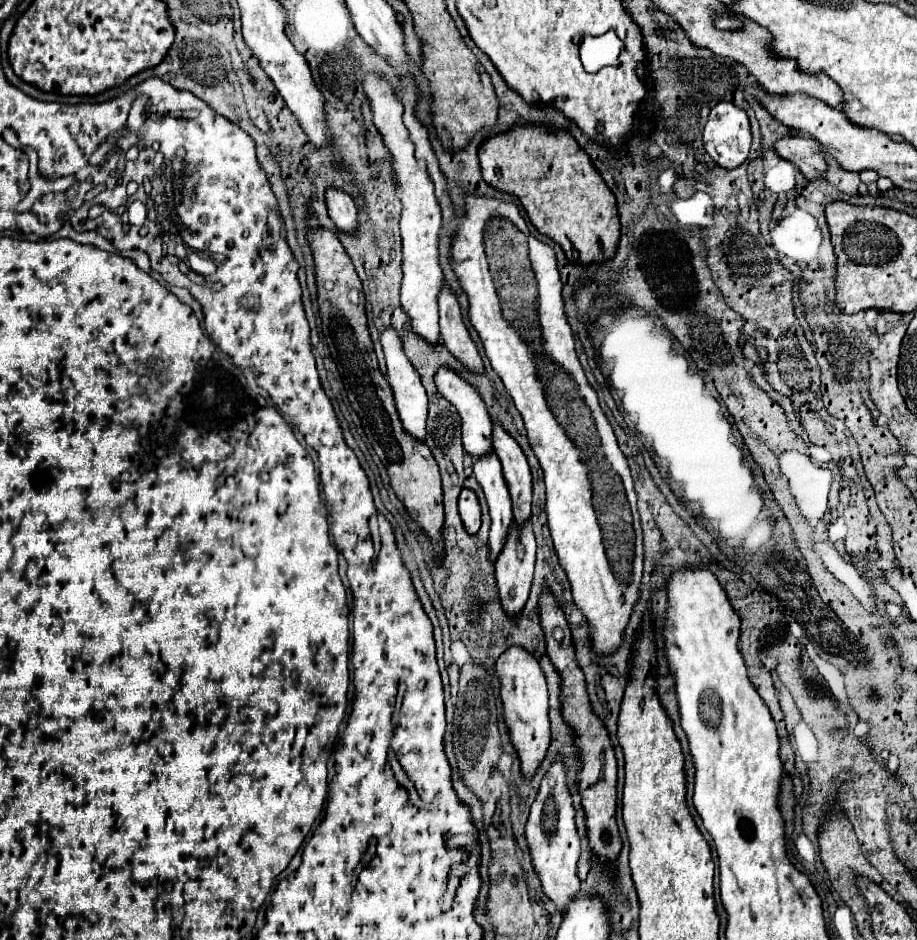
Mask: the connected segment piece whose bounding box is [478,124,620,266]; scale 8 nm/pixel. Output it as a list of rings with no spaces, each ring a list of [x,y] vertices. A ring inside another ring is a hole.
[[[544,124],[514,126],[508,132],[484,140],[478,148],[478,160],[480,160],[482,178],[500,192],[516,194],[524,210],[528,212],[530,222],[538,228],[538,232],[558,242],[564,248],[570,262],[578,262],[586,266],[592,262],[604,262],[616,254],[616,246],[620,240],[616,198],[606,186],[606,182],[602,180],[602,176],[598,174],[598,170],[594,168],[588,154],[584,154],[584,150],[566,130],[552,132]]]

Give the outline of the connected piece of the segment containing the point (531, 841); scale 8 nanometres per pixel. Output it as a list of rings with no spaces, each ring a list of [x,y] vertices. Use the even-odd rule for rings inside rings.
[[[562,762],[552,764],[552,770],[548,770],[548,774],[540,784],[538,796],[530,810],[530,818],[526,822],[526,842],[534,872],[538,874],[542,884],[542,892],[554,902],[556,910],[564,914],[564,908],[568,908],[568,900],[572,900],[572,896],[576,896],[576,892],[580,890],[580,880],[576,874],[576,862],[580,856],[580,838],[574,824],[572,796],[566,786]]]

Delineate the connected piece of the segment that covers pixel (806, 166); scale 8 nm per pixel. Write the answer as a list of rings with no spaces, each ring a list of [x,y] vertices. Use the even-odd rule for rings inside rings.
[[[794,134],[788,138],[780,138],[774,144],[774,150],[780,158],[792,162],[808,180],[824,178],[824,154],[820,144],[816,144],[816,140],[812,140],[810,136]]]

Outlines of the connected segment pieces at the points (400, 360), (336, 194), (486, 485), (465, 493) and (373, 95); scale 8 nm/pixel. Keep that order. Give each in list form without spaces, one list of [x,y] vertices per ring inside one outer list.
[[[386,330],[382,332],[382,348],[386,354],[386,366],[388,366],[388,374],[386,380],[392,388],[394,394],[394,402],[396,402],[396,410],[400,416],[400,422],[404,426],[404,432],[408,432],[408,436],[424,442],[426,440],[426,416],[428,416],[428,398],[426,398],[426,390],[420,382],[420,376],[416,372],[416,368],[406,360],[406,354],[402,350],[402,342],[398,338],[398,334],[394,330]]]
[[[330,188],[326,196],[326,206],[330,218],[336,222],[336,226],[344,232],[354,232],[356,230],[356,206],[354,200],[338,188]]]
[[[482,456],[474,460],[474,476],[484,490],[488,508],[490,508],[490,538],[488,538],[488,560],[494,564],[498,552],[504,548],[504,540],[508,538],[512,526],[512,500],[508,496],[508,486],[504,484],[504,476],[500,472],[498,456]]]
[[[464,488],[460,492],[458,512],[460,512],[460,518],[462,518],[462,524],[464,524],[466,532],[476,534],[480,530],[480,504],[478,504],[478,498],[472,490]]]
[[[370,74],[364,80],[364,94],[370,102],[372,120],[378,128],[384,146],[392,156],[392,178],[396,188],[400,190],[402,202],[402,218],[400,218],[400,234],[402,234],[402,286],[400,286],[400,306],[408,314],[412,330],[416,336],[426,340],[432,346],[442,344],[440,326],[438,326],[438,294],[444,288],[444,274],[438,264],[438,230],[442,224],[442,210],[434,196],[434,184],[428,176],[428,168],[422,160],[414,158],[414,144],[408,138],[408,130],[402,122],[404,104],[396,96],[396,88],[390,86],[380,74]]]

